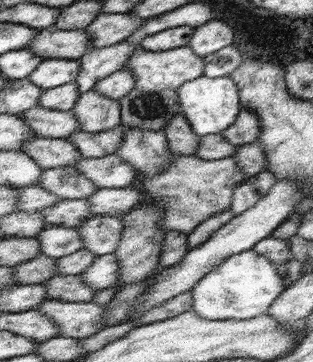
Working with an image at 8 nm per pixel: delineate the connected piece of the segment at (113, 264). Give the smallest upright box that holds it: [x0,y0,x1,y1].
[81,254,121,289]

